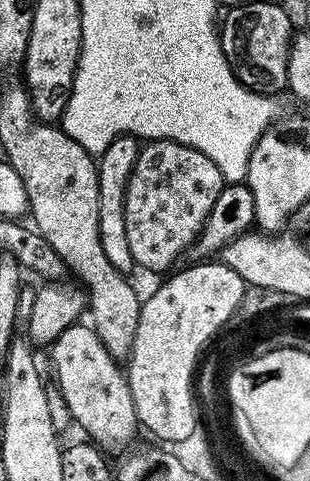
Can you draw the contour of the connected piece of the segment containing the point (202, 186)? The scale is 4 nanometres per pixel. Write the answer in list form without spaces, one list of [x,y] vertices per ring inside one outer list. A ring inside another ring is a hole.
[[[171,140],[149,141],[139,151],[136,166],[126,187],[126,233],[135,265],[142,268],[170,268],[182,251],[189,249],[202,233],[224,181],[220,166],[192,146]]]

